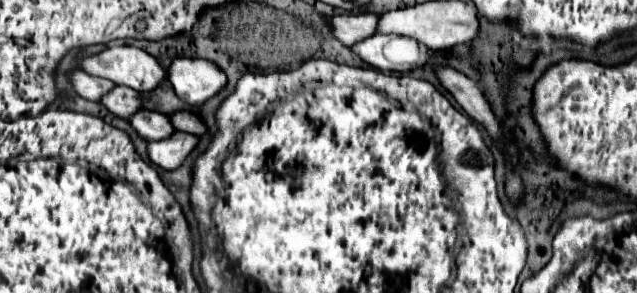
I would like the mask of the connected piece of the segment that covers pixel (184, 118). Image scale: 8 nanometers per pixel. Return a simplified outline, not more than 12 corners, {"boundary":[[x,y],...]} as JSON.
{"boundary":[[178,111],[170,119],[178,131],[198,137],[208,131],[196,113]]}

